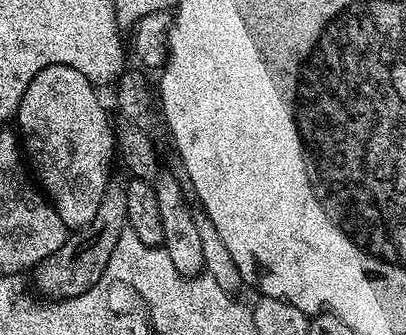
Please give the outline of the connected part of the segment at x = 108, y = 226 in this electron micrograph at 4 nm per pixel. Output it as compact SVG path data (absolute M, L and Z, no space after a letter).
M110 183L103 193L99 203L98 213L91 223L78 230L73 230L66 241L54 253L39 262L32 271L34 283L39 291L49 300L64 300L77 298L94 287L102 277L110 255L114 253L118 239L127 230L128 216L126 215L126 187Z

